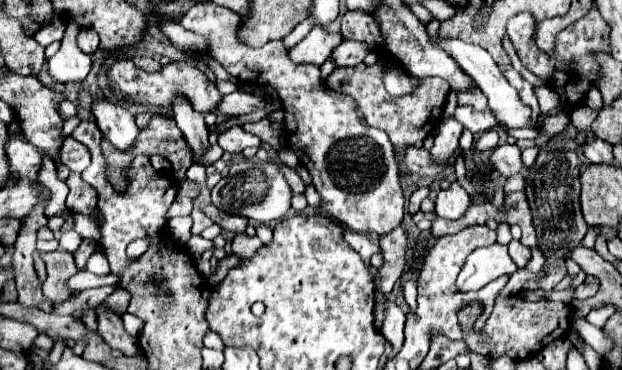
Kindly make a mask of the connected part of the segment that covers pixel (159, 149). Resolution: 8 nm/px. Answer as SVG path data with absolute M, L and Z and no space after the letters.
M153 116L149 126L137 136L135 146L139 154L165 156L171 162L175 174L193 164L191 148L171 116Z

